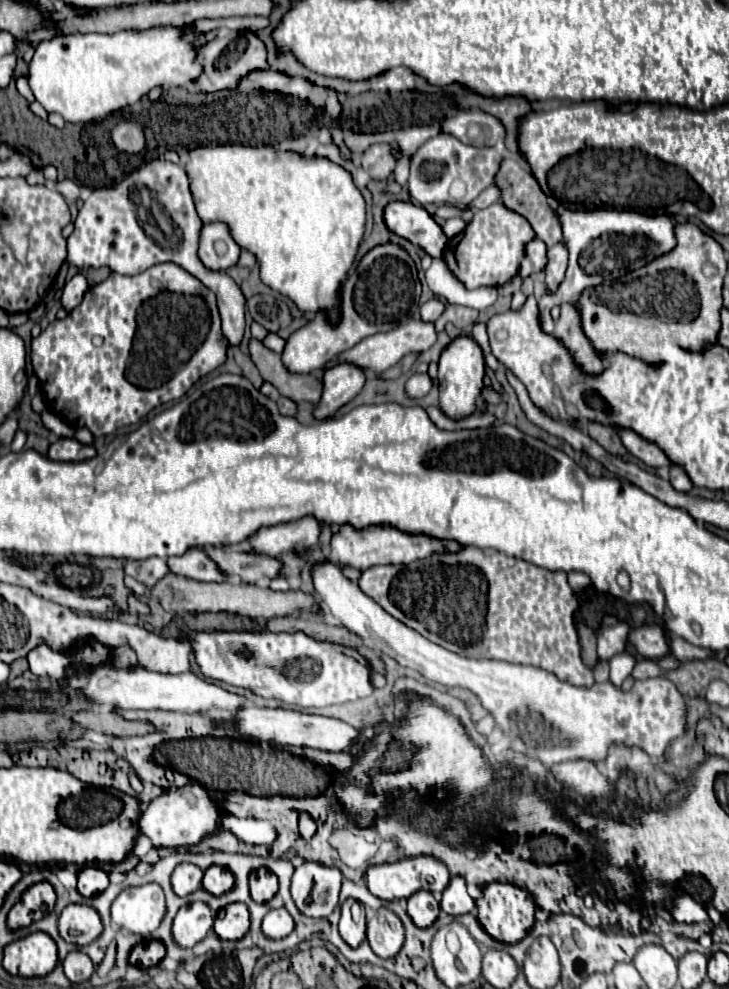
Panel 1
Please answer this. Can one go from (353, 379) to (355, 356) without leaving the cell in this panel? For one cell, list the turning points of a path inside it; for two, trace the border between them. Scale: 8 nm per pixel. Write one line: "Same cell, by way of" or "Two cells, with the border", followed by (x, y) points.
Two cells, with the border (321, 380), (323, 380), (323, 374), (328, 369), (336, 365), (342, 365), (342, 363), (354, 365), (354, 367), (362, 369), (368, 375)

